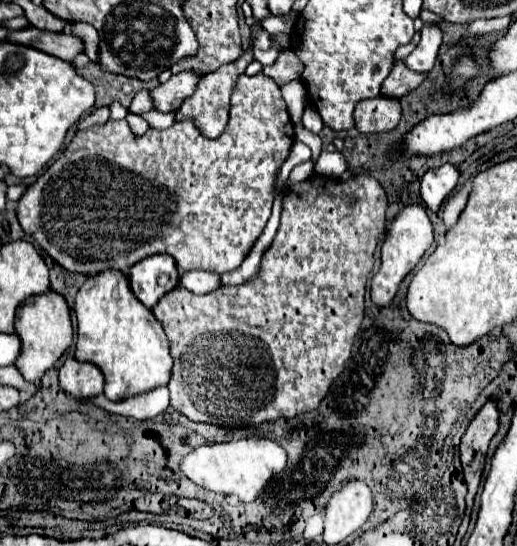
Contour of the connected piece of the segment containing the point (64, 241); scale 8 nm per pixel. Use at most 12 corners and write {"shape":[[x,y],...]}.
{"shape":[[241,74],[185,118],[79,130],[17,202],[63,268],[241,266],[295,126]]}

